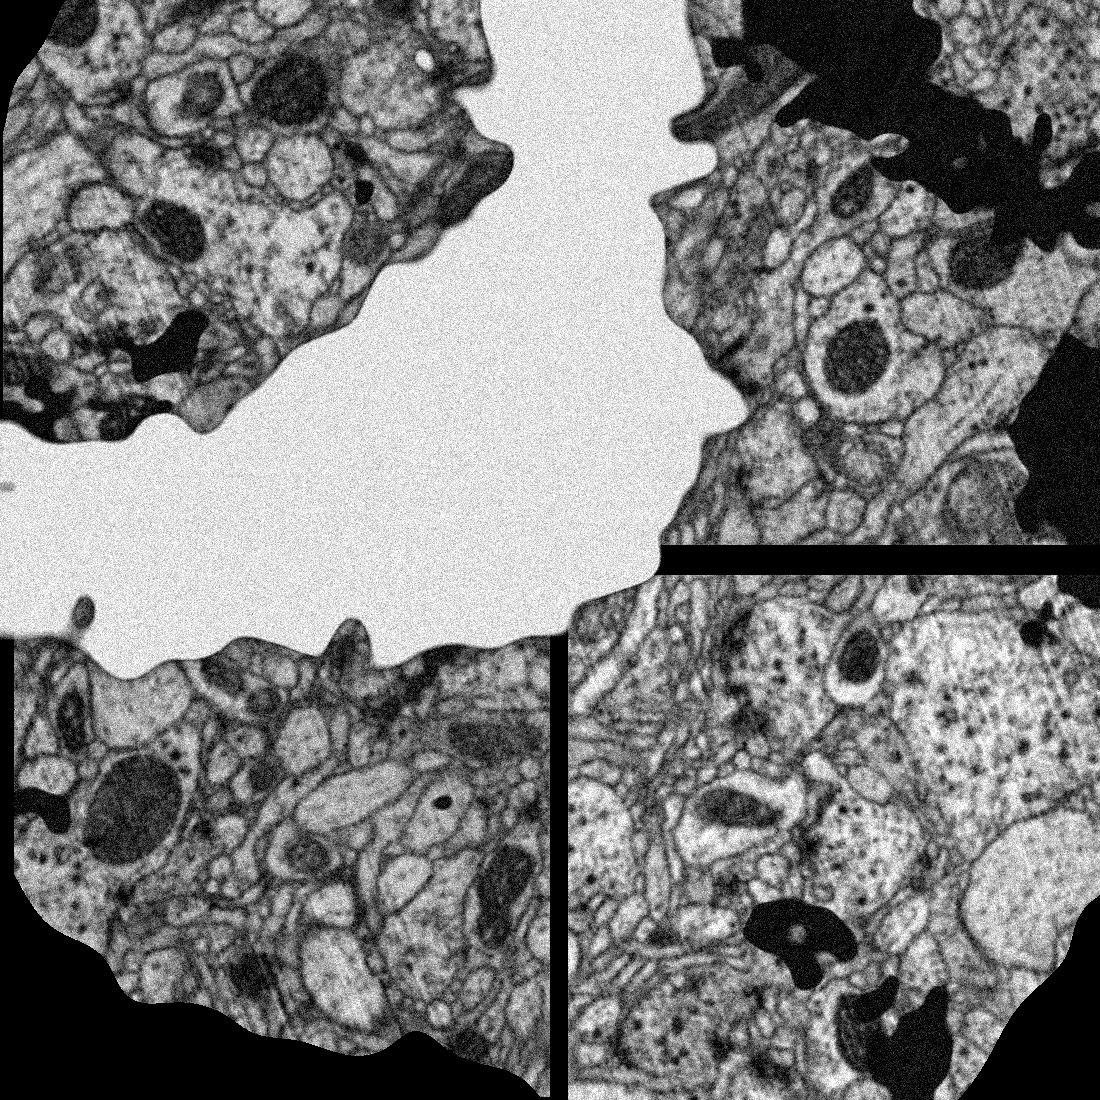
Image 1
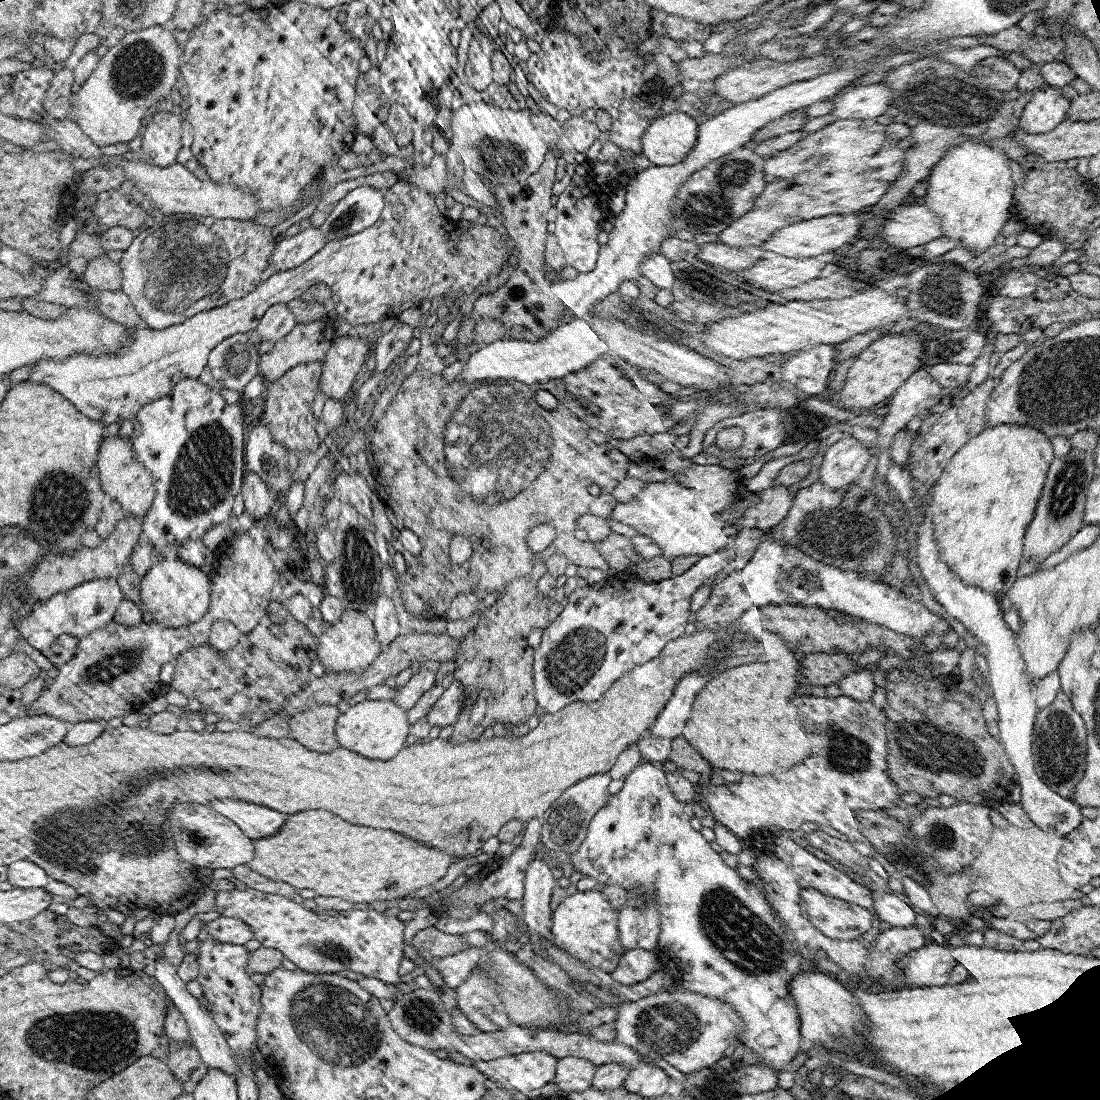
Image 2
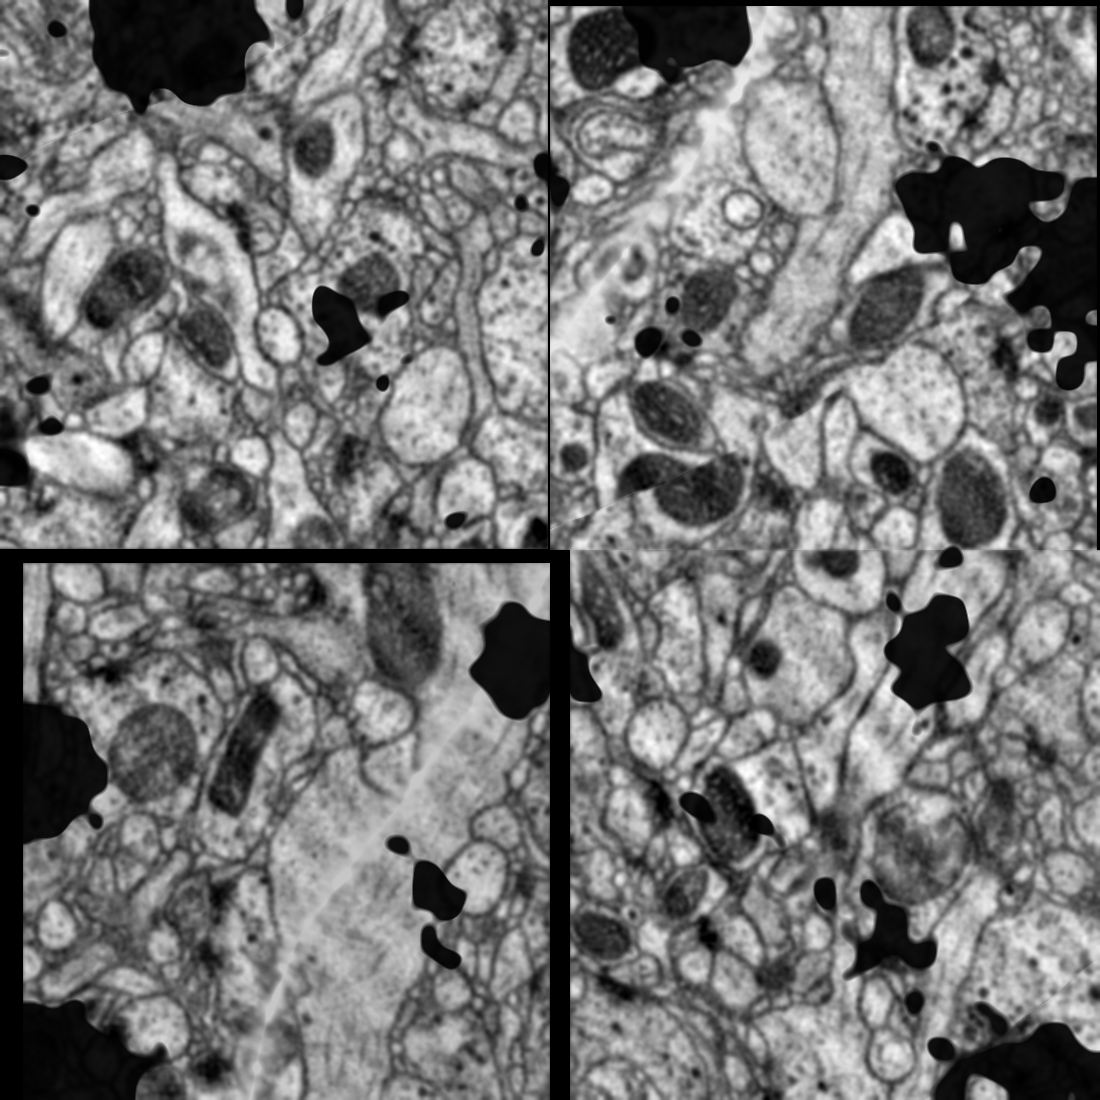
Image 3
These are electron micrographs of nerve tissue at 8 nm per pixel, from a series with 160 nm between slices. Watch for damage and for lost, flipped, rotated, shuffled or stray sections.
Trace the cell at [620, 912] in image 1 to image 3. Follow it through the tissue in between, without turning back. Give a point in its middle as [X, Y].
[322, 157]

